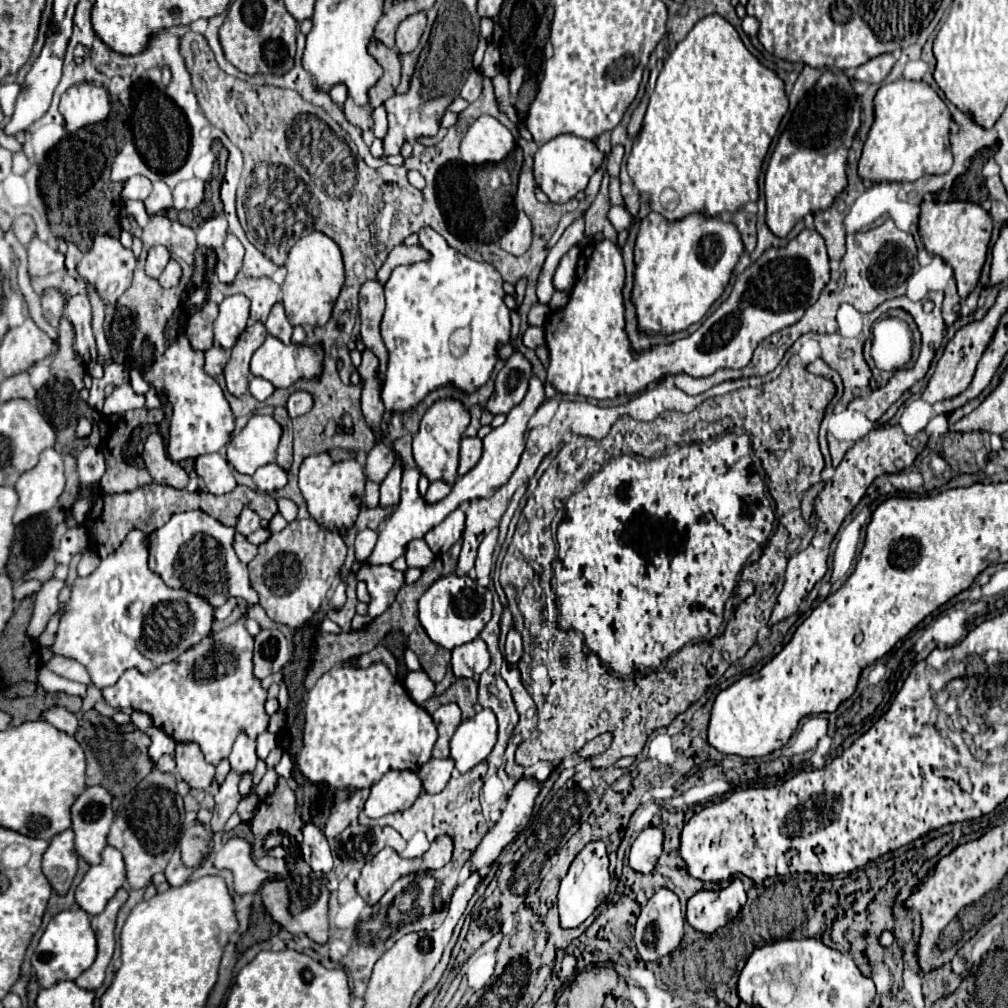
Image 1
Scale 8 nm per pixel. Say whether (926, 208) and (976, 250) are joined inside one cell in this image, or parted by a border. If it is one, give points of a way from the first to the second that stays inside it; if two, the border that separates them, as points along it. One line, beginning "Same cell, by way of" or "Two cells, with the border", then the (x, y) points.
Same cell, by way of (949, 252)

